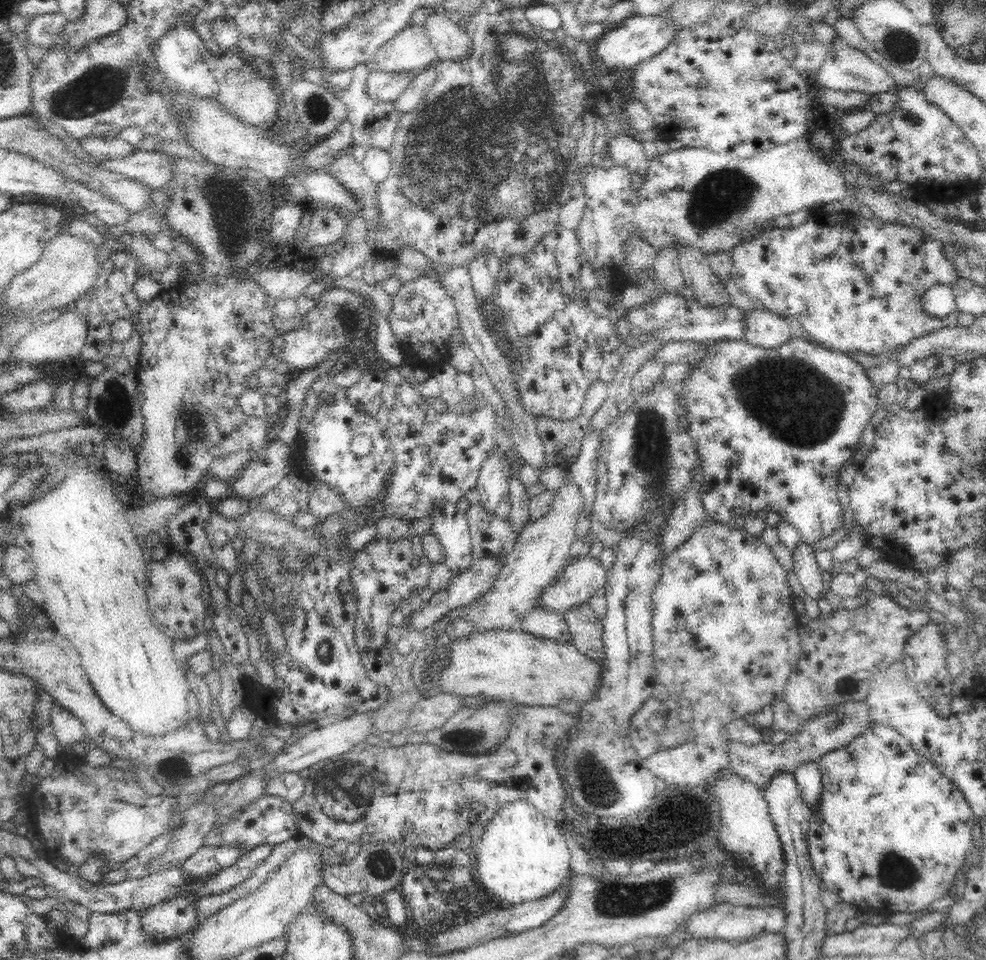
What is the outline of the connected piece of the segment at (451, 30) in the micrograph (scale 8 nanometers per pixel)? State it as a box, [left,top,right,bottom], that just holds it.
[426,14,470,61]

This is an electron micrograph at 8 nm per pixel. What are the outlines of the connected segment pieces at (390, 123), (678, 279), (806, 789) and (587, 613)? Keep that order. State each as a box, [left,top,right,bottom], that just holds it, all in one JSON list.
[[337,64,402,152],[653,247,686,294],[793,761,822,811],[563,602,603,663]]

